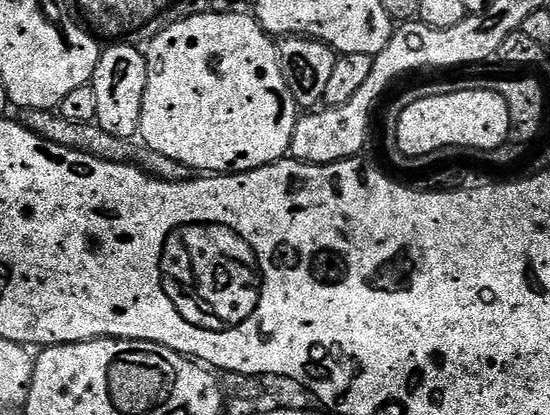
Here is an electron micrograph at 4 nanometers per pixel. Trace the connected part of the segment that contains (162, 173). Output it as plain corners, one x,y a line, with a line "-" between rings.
33,108
19,109
18,119
22,126
26,126
34,134
38,134
44,140
54,142
58,146
66,146
69,150
78,150
82,154
90,154
99,160
109,160
119,164
135,162
145,172
149,172
151,176
159,176
161,180
178,182
179,180
193,179
193,169
186,167
182,162
174,162
174,158
166,158
147,146
135,148
135,143
132,140
114,138
110,134
106,134
106,130
102,130
99,124
95,122
90,124
70,122
70,118
61,116
59,111
49,110
43,112

